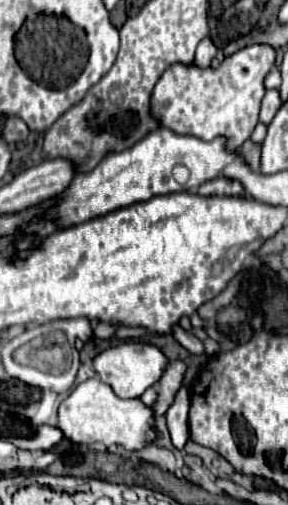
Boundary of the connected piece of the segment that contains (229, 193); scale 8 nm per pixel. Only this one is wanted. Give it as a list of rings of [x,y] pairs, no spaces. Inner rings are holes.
[[[219,177],[219,179],[211,179],[211,181],[205,181],[199,191],[199,195],[205,195],[205,197],[213,197],[213,195],[221,195],[221,197],[247,197],[243,185],[235,179],[229,179],[229,177]]]

